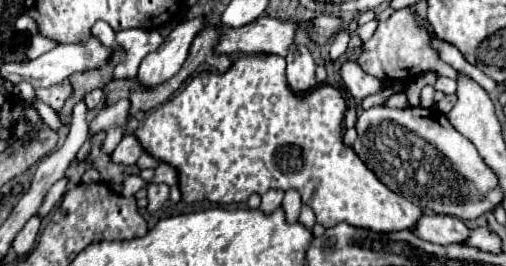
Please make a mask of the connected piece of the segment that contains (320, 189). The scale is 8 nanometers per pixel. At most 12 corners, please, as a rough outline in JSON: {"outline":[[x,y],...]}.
{"outline":[[285,57],[203,71],[133,135],[181,201],[297,189],[323,227],[421,207],[343,143]]}

